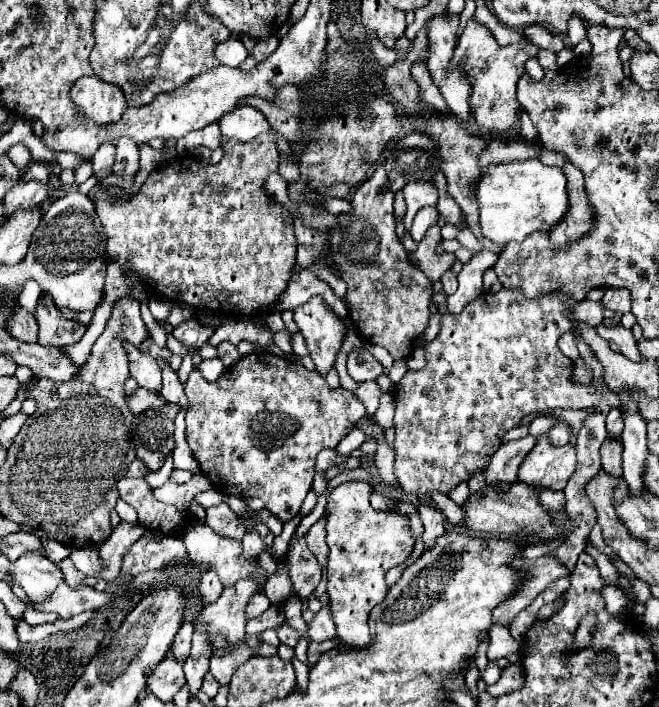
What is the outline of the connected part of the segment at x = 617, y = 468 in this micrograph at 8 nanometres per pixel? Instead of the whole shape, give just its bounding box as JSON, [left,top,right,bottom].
[600,438,622,476]

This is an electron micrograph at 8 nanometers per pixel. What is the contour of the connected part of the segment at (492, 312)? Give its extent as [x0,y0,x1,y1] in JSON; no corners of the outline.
[394,288,616,496]

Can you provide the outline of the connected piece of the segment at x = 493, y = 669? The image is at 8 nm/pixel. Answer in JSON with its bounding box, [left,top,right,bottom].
[482,662,500,686]

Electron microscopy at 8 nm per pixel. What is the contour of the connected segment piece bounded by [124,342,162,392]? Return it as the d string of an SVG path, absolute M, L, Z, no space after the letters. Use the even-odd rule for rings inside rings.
M124 342L124 350L128 354L130 362L130 376L138 382L138 386L144 386L148 390L158 390L162 388L162 370L156 358L150 354L142 352L138 346Z

